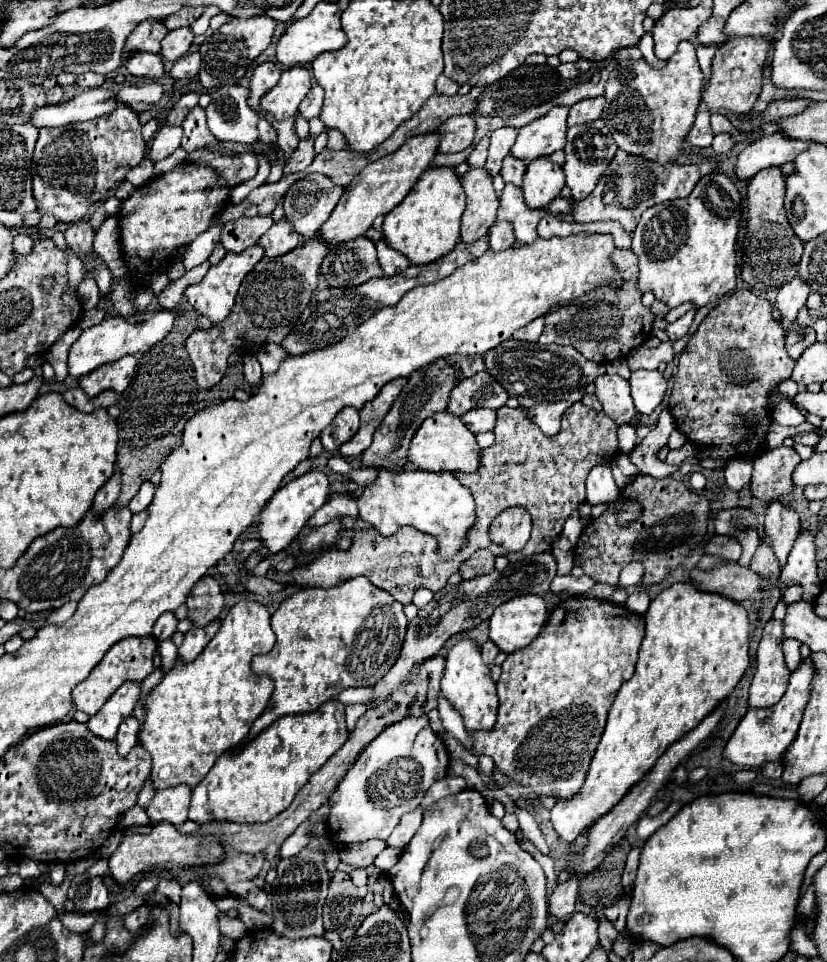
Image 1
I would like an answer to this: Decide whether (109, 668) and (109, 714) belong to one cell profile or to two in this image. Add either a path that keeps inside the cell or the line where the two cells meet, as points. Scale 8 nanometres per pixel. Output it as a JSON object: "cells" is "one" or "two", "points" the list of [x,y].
{"cells":"two","points":[[91,715],[96,714],[103,707],[103,704],[115,693],[115,690],[120,688],[125,682],[131,680],[142,681]]}

